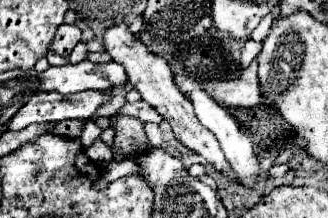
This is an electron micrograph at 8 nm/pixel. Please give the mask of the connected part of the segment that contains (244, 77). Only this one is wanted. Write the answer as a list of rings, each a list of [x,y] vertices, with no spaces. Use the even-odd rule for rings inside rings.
[[[256,60],[250,64],[250,68],[242,70],[242,74],[234,80],[226,80],[226,82],[200,80],[200,84],[224,108],[252,108],[252,106],[262,102],[260,80],[258,80],[258,62]]]

